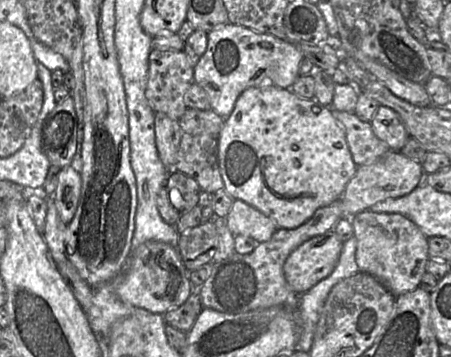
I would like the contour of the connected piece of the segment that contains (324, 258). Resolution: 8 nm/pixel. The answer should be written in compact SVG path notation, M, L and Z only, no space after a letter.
M330 230L309 239L291 252L283 272L293 292L300 296L328 277L338 263L342 247L343 242Z

